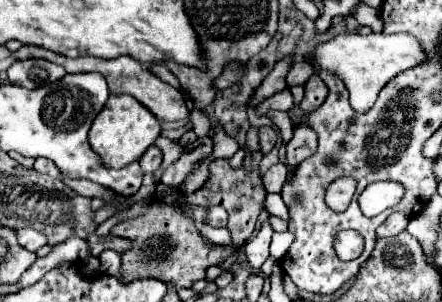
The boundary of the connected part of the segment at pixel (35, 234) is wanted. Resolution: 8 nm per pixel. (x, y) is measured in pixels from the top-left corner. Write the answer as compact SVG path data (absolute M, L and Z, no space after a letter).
M31 227L19 229L19 231L17 231L17 239L19 239L19 243L21 243L23 247L27 247L29 251L37 251L37 249L41 249L43 245L47 245L47 237L45 237L41 231L31 229Z

